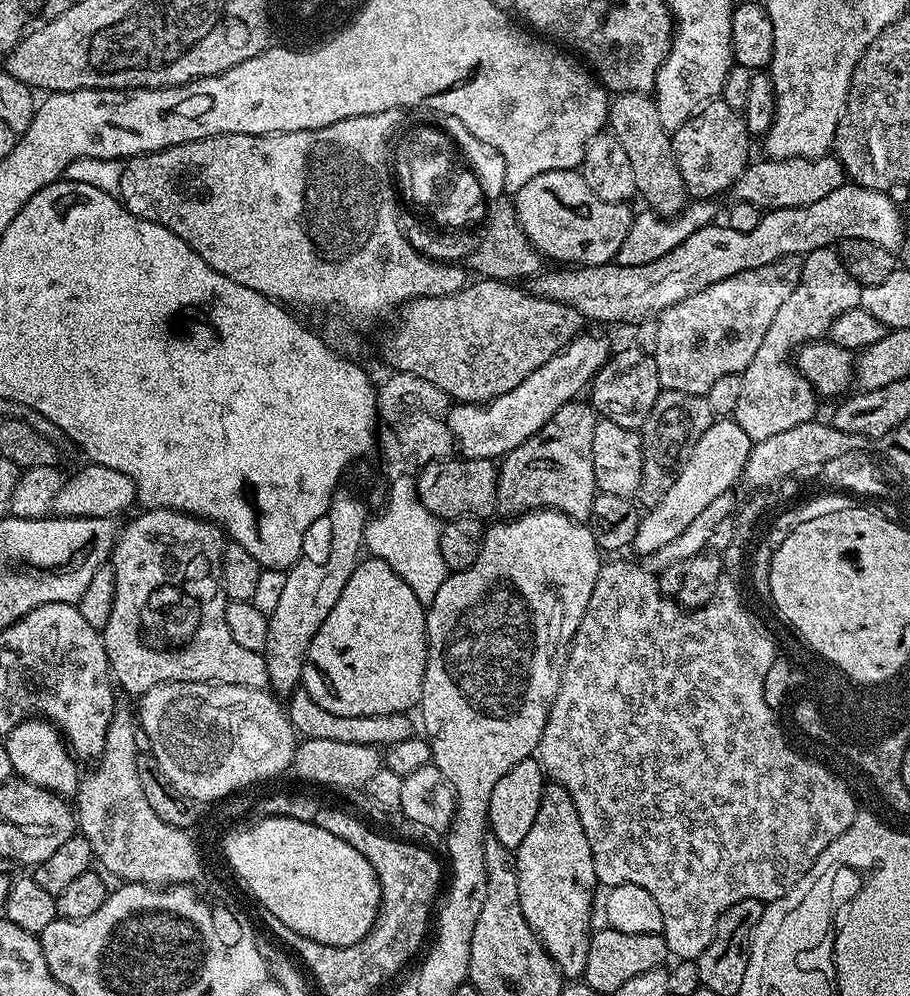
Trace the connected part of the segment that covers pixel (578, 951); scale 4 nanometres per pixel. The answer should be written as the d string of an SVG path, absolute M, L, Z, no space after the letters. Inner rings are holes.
M555 782L545 783L538 815L530 825L526 838L522 838L522 846L518 846L514 851L518 874L518 898L526 922L540 937L541 944L559 966L565 979L576 980L583 977L591 940L590 929L593 927L592 891L598 888L598 881L590 854L590 842L586 838L586 830L582 830L582 818L578 818L574 798L570 798L570 794L562 785Z

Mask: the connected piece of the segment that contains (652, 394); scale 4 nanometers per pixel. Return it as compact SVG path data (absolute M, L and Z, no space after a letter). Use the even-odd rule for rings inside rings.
M629 346L617 356L616 353L609 355L608 361L596 372L590 385L590 403L595 408L597 417L618 422L618 426L640 430L643 429L646 418L650 418L650 410L654 410L654 402L661 391L655 355Z

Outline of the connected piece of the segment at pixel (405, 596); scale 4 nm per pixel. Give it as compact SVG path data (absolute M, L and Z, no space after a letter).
M364 558L357 563L354 574L350 574L350 582L346 582L346 586L342 586L342 594L338 598L338 602L334 602L334 610L330 610L330 614L326 614L326 622L322 622L322 626L318 626L318 634L314 634L314 638L310 642L308 652L304 655L302 688L303 691L310 694L310 698L314 698L314 702L318 702L318 706L322 706L322 710L330 710L330 714L338 714L339 716L377 716L378 714L408 712L415 709L420 703L422 678L426 674L427 657L426 605L418 602L418 597L415 596L414 590L410 590L410 586L406 586L406 582L402 582L402 578L398 578L398 574L394 574L394 570L390 570L390 566L386 566L386 562L375 558Z

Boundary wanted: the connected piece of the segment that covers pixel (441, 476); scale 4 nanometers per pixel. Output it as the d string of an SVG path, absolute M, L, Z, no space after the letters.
M440 459L419 469L420 476L415 477L416 489L422 506L435 512L441 521L452 520L455 516L485 518L496 512L497 471L497 465L491 460Z

